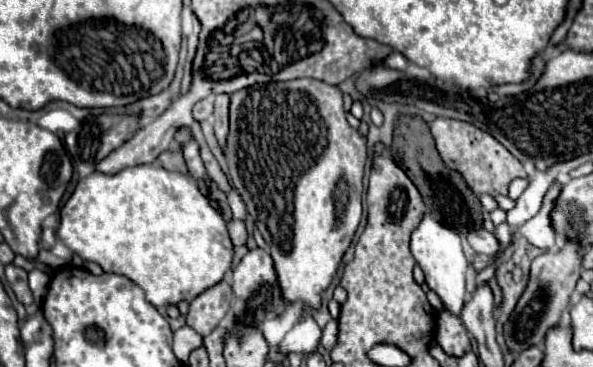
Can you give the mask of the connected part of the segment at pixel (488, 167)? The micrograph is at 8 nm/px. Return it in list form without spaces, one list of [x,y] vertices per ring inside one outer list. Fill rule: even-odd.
[[[436,118],[428,126],[432,130],[438,152],[446,162],[446,166],[458,170],[458,174],[462,174],[462,178],[474,190],[476,196],[508,194],[508,186],[514,178],[528,178],[524,166],[496,138],[476,128],[474,124],[452,120],[452,118]]]

